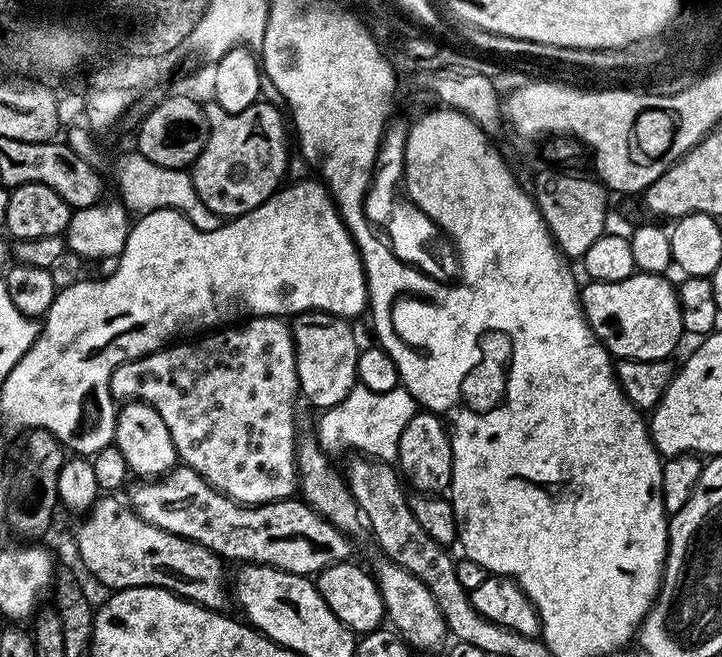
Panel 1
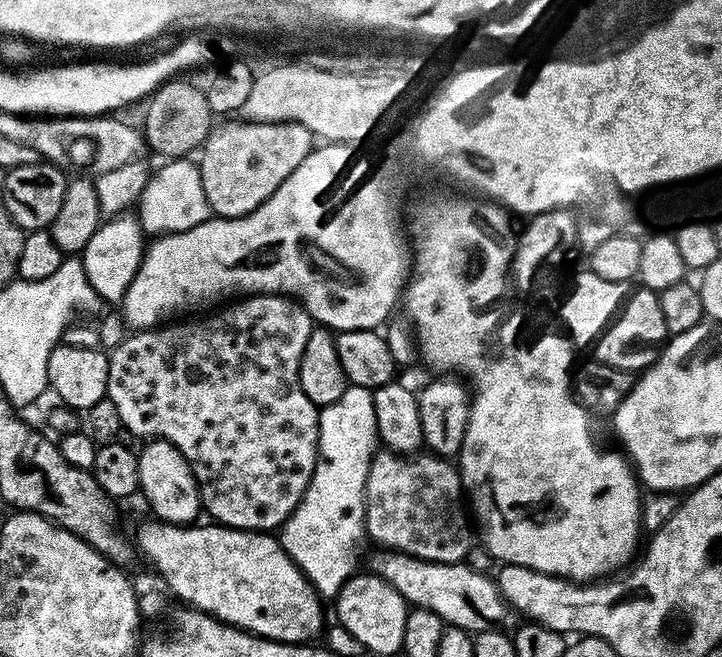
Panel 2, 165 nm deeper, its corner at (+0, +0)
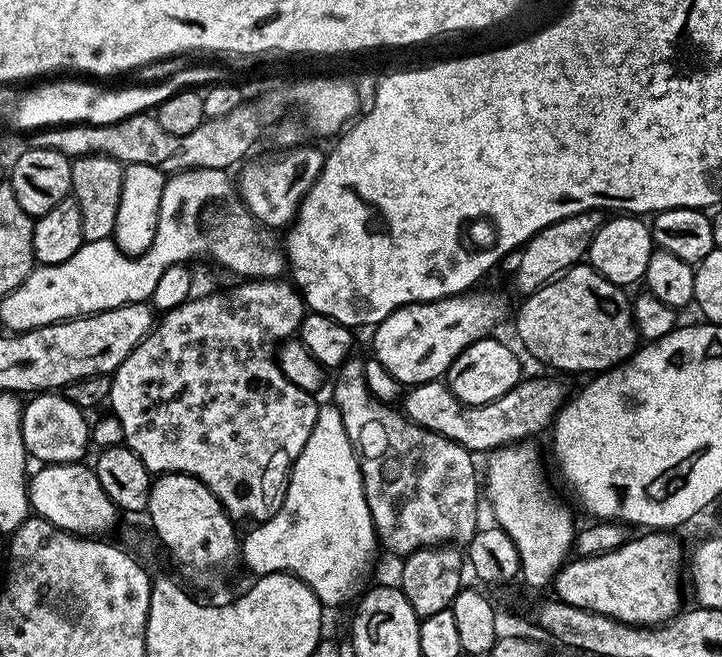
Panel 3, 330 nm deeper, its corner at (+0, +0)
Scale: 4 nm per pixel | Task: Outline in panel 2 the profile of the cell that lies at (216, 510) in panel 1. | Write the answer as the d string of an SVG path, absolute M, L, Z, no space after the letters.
M376 550L376 553L372 556L371 571L378 578L390 582L390 586L394 586L394 590L398 590L398 594L402 594L402 598L408 601L409 605L432 611L438 618L444 621L447 627L461 628L473 634L494 630L495 628L512 630L517 627L518 613L516 609L511 607L508 601L504 599L504 596L500 593L500 587L496 585L495 579L491 575L487 576L484 573L487 571L481 570L479 567L465 562L443 564L433 560L423 560L405 552Z

